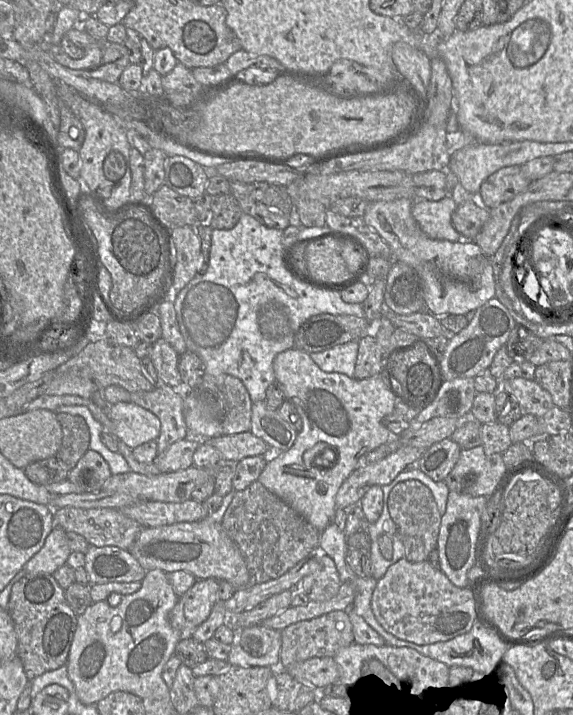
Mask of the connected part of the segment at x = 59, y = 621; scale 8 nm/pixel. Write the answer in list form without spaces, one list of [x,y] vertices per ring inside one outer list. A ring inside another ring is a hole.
[[[27,574],[17,581],[12,587],[7,610],[17,633],[18,656],[30,681],[67,665],[78,616],[67,602],[65,589],[52,574]]]

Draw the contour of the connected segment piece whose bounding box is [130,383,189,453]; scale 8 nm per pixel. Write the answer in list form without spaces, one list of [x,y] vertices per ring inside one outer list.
[[[162,383],[151,391],[131,393],[130,402],[151,411],[159,418],[161,431],[156,439],[158,453],[189,436],[183,415],[183,393],[178,388]]]

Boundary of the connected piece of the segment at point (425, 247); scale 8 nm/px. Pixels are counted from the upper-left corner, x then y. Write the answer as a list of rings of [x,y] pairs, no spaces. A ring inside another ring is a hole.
[[[414,199],[374,201],[368,205],[363,219],[389,245],[394,261],[415,269],[422,282],[426,309],[432,315],[466,315],[495,297],[495,281],[491,259],[474,241],[451,242],[429,238],[411,213]]]

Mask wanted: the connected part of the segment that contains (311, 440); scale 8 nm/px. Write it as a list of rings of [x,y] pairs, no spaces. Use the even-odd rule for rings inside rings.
[[[296,348],[277,354],[273,361],[273,370],[276,383],[281,387],[285,400],[295,406],[302,419],[303,427],[298,432],[293,446],[267,463],[257,480],[322,532],[330,523],[333,523],[337,510],[336,494],[342,483],[359,466],[359,459],[395,436],[383,421],[394,410],[396,398],[387,388],[380,374],[366,379],[356,379],[342,373],[324,372],[308,353]],[[318,442],[325,442],[337,449],[336,460],[334,456],[319,457],[320,462],[331,465],[328,468],[306,465],[303,461],[303,453]]]

